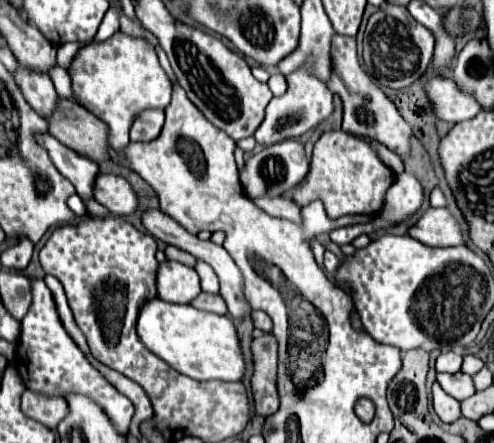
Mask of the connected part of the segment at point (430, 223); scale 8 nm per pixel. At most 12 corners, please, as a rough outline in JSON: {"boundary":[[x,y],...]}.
{"boundary":[[430,207],[408,233],[430,247],[466,243],[448,209]]}

